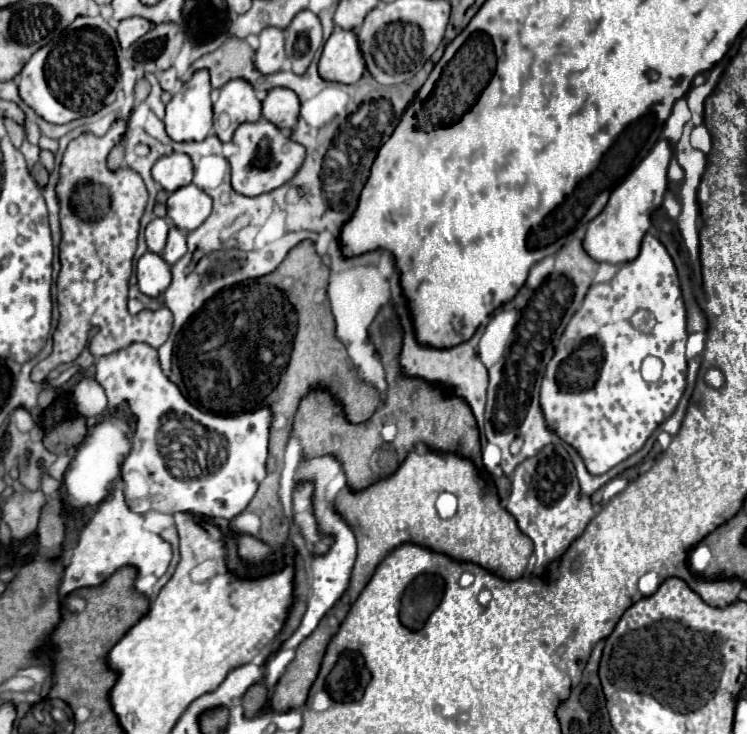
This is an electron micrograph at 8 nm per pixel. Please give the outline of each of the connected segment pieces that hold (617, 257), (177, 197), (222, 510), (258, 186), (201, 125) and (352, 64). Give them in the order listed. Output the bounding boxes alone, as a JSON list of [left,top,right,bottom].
[[583,140,673,264],[167,184,211,232],[95,342,269,520],[229,118,305,198],[165,70,213,142],[319,26,365,84]]

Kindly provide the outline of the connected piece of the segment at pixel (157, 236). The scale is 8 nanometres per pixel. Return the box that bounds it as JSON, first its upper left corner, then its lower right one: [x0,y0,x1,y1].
[145,218,169,254]

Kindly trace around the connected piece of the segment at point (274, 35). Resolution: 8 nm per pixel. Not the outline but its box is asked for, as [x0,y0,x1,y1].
[255,26,285,74]

